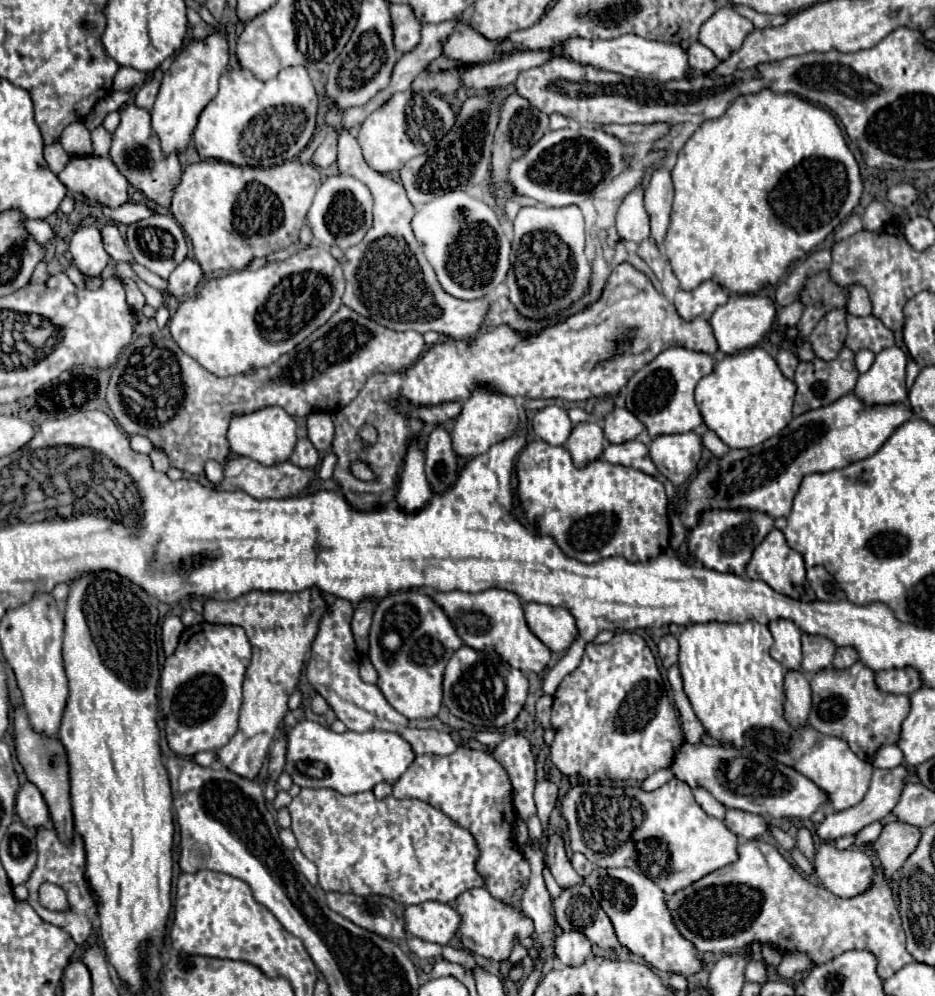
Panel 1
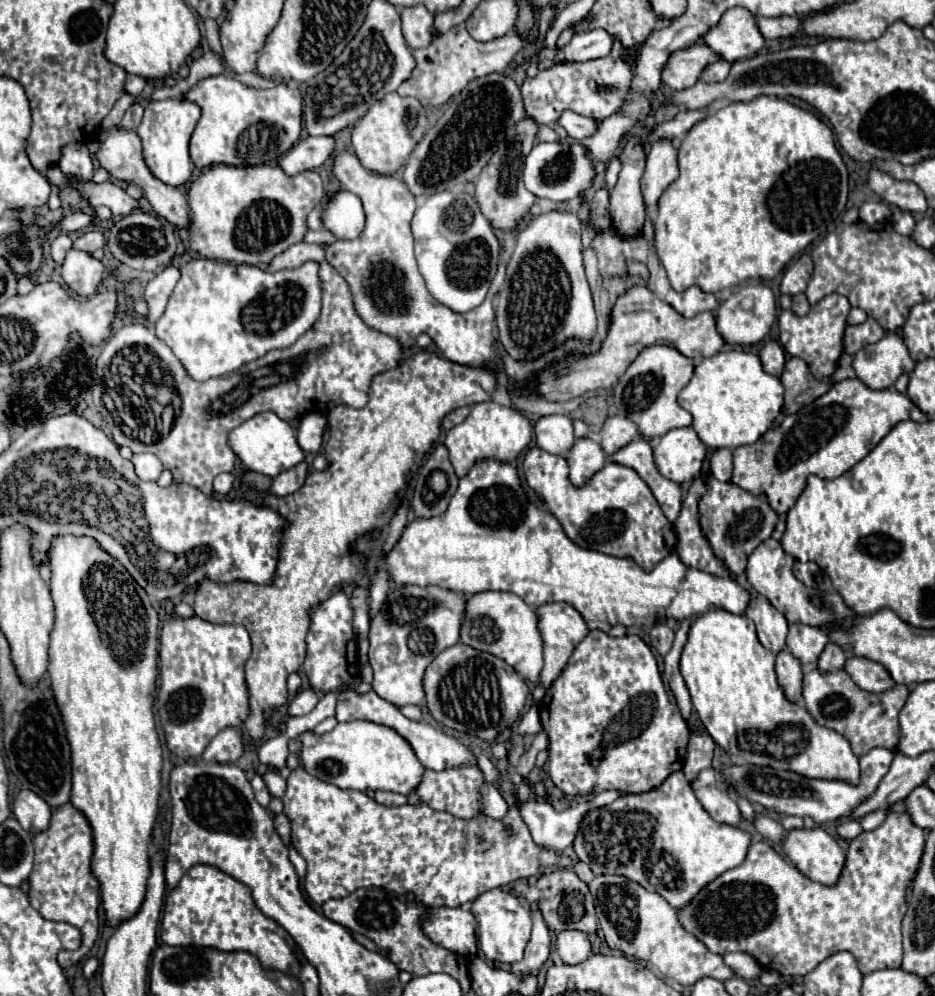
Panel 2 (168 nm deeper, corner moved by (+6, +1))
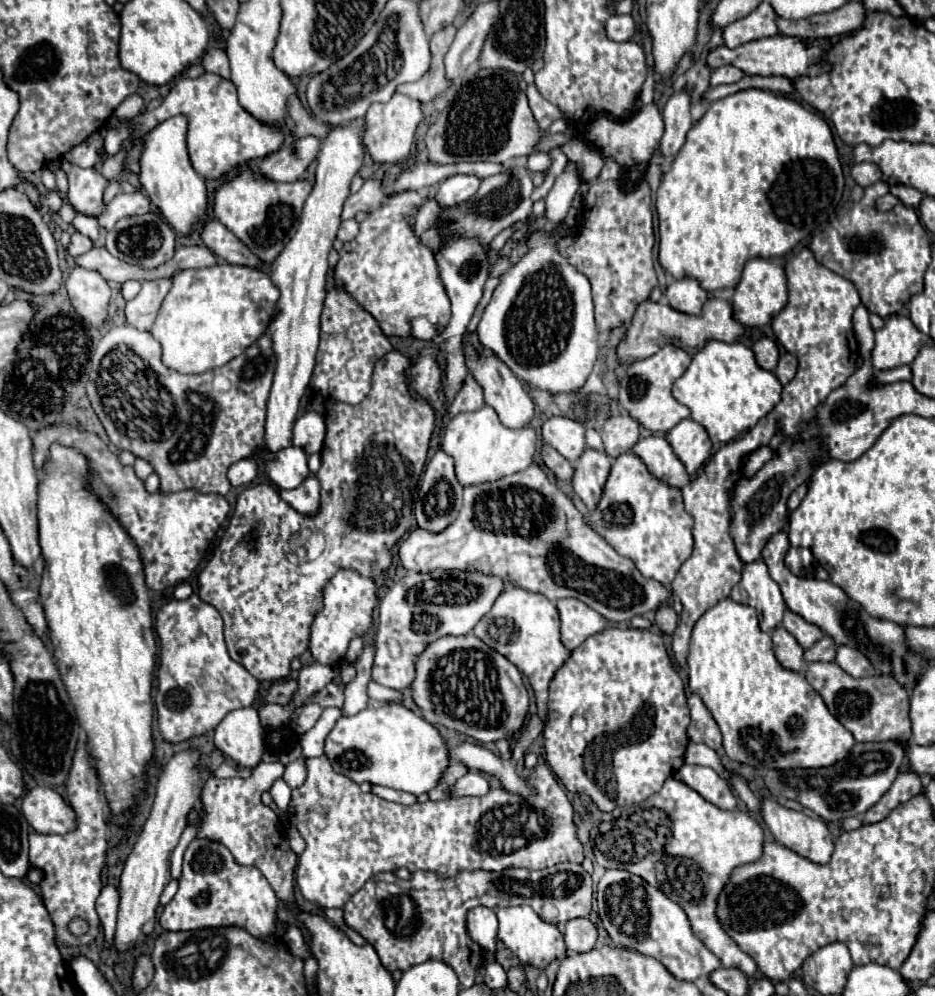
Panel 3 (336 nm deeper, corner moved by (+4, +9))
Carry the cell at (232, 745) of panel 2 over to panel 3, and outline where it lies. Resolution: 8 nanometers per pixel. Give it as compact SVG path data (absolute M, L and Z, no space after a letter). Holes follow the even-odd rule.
M253 707L225 715L215 729L215 747L241 767L253 769L263 757L263 725Z

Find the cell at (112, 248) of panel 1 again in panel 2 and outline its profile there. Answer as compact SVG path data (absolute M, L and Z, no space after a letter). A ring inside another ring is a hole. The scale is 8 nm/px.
M97 229L87 231L87 233L81 235L79 239L75 239L75 243L73 243L73 247L83 249L83 251L89 251L89 253L93 253L95 249L101 249L101 247L105 247L105 245L107 245L107 239L105 239L105 235L103 235L101 231L97 231Z

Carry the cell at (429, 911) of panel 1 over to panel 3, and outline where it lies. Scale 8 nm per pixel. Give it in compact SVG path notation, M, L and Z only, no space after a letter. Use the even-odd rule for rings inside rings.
M475 907L467 915L467 931L485 951L495 953L497 945L497 915L489 907Z

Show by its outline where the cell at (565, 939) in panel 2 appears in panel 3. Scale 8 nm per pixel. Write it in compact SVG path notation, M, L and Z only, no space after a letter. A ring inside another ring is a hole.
M585 917L571 919L565 925L563 933L565 933L565 943L569 951L585 953L585 951L591 951L597 943L597 927Z

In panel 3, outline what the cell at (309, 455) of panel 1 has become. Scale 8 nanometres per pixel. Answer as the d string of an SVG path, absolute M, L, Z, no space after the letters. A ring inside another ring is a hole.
M315 477L307 479L299 491L279 491L279 495L303 517L315 517L321 511L319 481Z

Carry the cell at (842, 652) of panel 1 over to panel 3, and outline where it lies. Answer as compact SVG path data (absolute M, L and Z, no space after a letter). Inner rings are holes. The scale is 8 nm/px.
M825 635L813 647L805 649L805 655L803 657L809 663L813 663L813 661L833 661L835 659L835 651L837 651L835 641L829 635Z

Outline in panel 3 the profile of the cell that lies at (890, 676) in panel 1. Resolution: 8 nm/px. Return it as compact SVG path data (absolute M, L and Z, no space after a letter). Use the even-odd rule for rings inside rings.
M839 645L837 647L837 657L835 657L835 663L845 671L849 673L851 677L867 677L867 675L875 675L875 669L871 667L869 659L853 649L853 647L847 647L847 645Z

